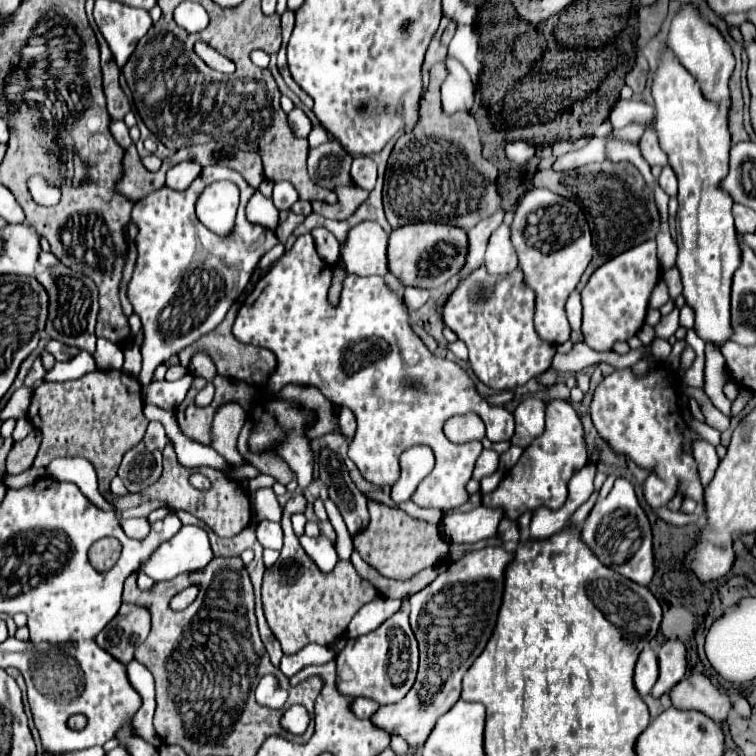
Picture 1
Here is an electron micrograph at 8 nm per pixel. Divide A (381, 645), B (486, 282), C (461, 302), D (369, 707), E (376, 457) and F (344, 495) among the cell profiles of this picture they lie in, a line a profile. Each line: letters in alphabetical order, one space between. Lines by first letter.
A
B C
D
E
F

